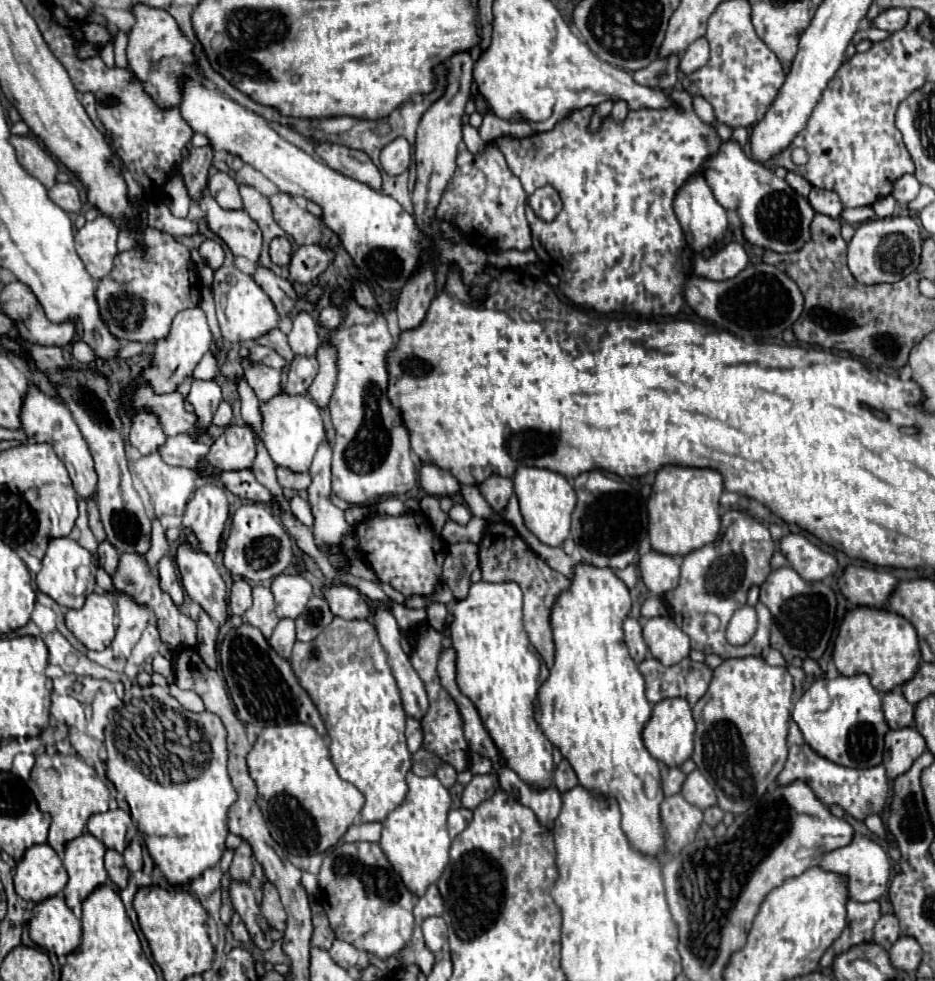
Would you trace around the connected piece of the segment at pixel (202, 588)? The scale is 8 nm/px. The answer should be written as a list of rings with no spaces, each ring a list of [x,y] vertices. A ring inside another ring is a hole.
[[[189,541],[179,543],[175,563],[181,573],[183,587],[187,595],[199,603],[213,621],[225,623],[227,603],[225,603],[225,583],[209,555]]]

